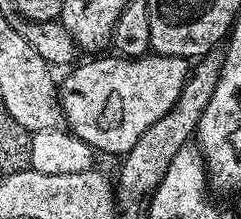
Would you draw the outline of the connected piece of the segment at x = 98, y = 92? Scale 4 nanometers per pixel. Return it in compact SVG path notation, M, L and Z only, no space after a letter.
M149 53L136 58L113 56L94 59L76 69L71 68L60 85L60 102L65 124L72 133L97 152L121 156L129 153L143 133L175 106L189 78L190 63L187 58L166 54Z

